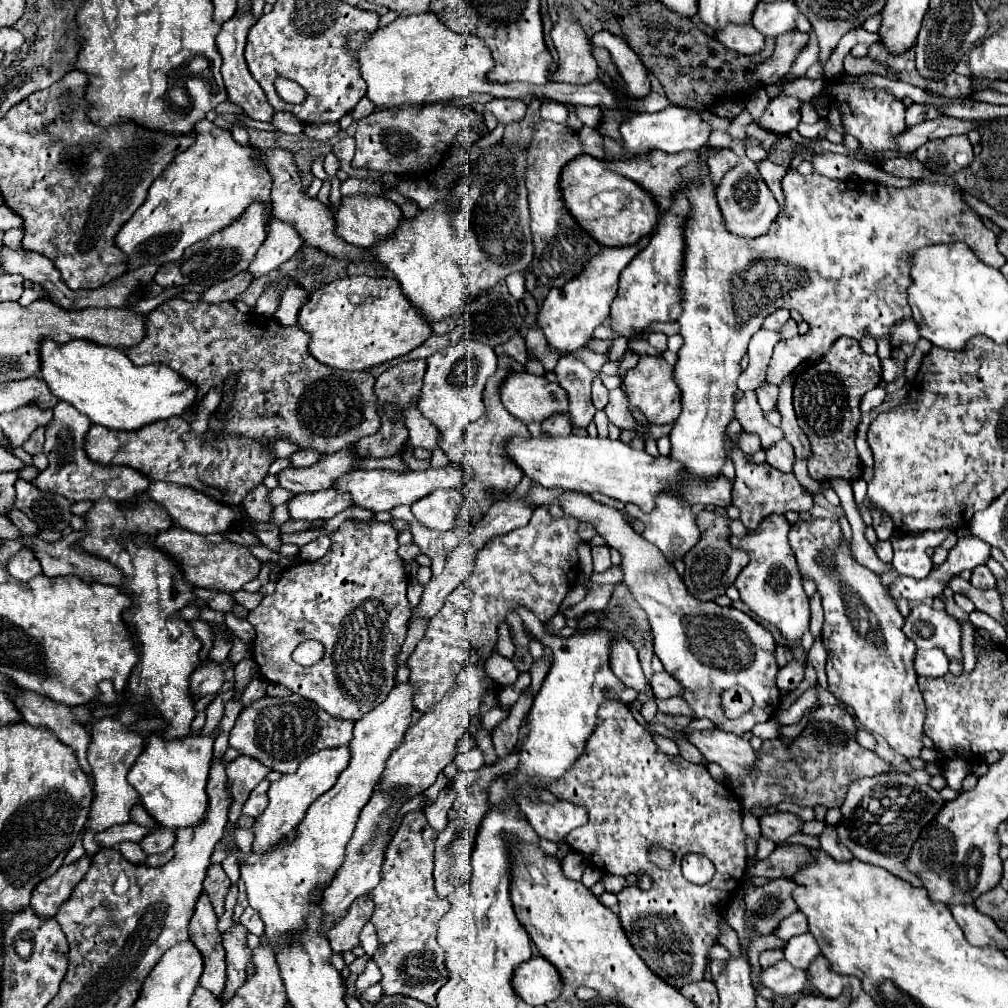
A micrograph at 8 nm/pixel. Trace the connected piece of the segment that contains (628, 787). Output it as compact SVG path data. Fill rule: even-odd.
M606 700L606 704L602 704L602 708L598 710L598 728L594 728L582 756L578 756L578 764L570 768L570 772L562 776L562 780L550 784L550 792L588 810L588 824L576 828L574 832L570 832L570 836L566 836L566 844L582 854L588 864L594 864L608 874L623 877L646 872L654 880L648 892L642 892L636 886L628 886L618 892L618 916L622 928L644 964L676 990L690 982L704 980L708 950L718 942L720 936L720 922L724 918L722 908L742 886L742 876L746 870L746 834L742 830L742 806L736 792L730 786L716 782L708 774L706 766L686 762L682 756L662 754L654 746L650 732L634 720L626 704L612 700ZM650 846L670 850L674 854L672 868L658 868L656 864L652 864L648 860ZM690 852L704 854L708 860L714 862L716 876L712 878L712 882L698 886L682 876L680 860Z

